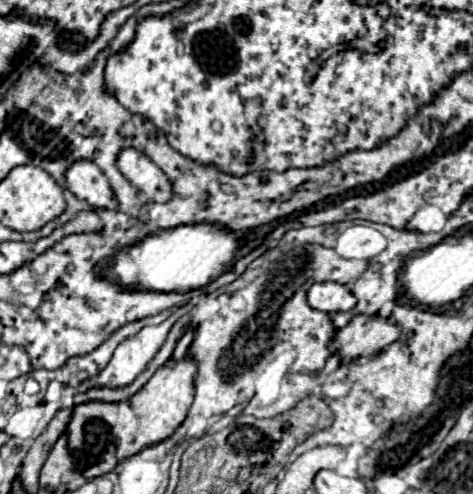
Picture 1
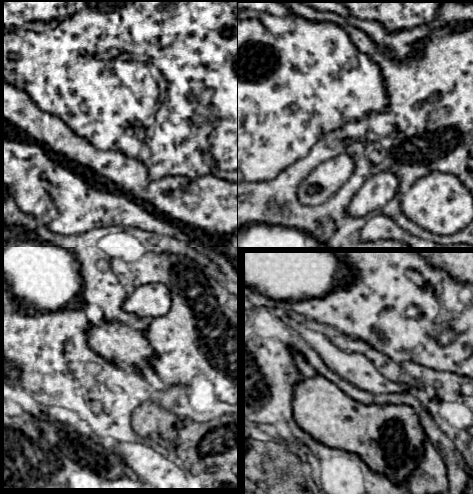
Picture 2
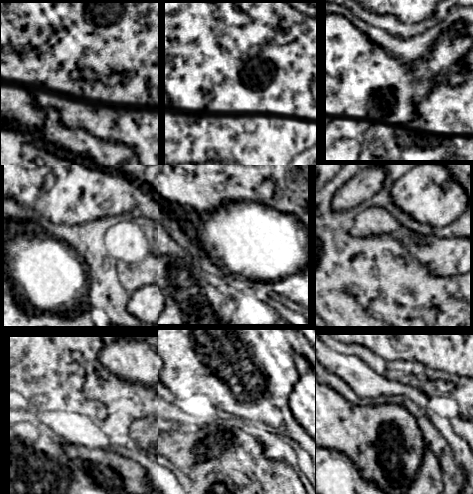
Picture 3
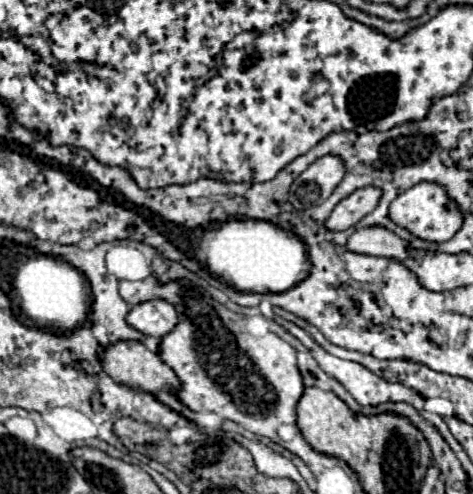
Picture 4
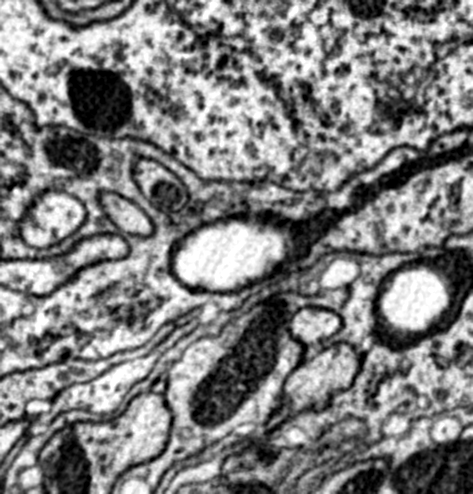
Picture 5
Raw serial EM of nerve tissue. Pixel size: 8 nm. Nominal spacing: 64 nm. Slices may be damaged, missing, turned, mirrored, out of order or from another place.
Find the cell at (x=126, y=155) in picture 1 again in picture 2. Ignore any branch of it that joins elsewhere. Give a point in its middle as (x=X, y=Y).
(x=328, y=178)

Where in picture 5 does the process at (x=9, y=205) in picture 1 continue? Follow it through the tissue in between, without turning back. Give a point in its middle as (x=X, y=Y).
(x=54, y=215)

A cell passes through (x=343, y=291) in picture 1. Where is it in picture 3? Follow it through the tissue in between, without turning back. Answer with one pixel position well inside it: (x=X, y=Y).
(x=154, y=303)

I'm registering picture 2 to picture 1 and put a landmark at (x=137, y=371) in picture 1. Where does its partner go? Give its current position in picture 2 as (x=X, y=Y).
(x=343, y=372)

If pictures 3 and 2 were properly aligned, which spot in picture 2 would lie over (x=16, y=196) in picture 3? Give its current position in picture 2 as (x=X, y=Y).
(x=15, y=213)

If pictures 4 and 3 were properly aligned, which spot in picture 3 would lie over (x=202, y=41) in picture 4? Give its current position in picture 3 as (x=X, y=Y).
(x=209, y=52)

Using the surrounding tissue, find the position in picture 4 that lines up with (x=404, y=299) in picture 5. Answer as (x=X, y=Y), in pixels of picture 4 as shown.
(x=68, y=299)

